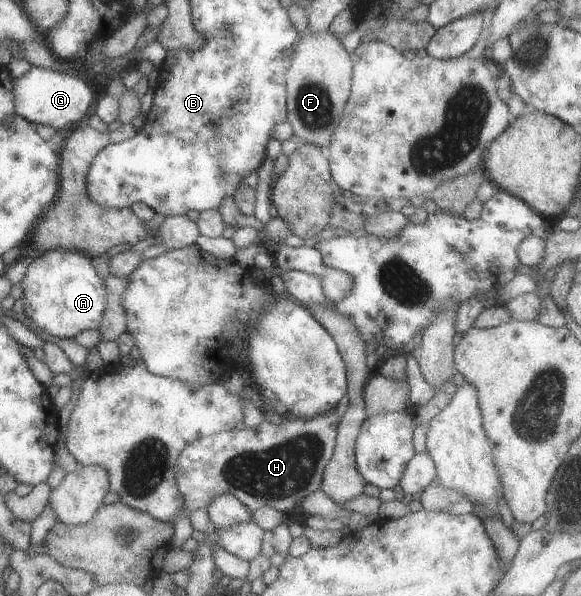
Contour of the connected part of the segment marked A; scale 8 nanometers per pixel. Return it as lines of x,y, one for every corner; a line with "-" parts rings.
52,249
31,261
21,285
24,313
35,327
65,339
73,339
81,332
101,327
107,290
104,278
97,274
92,259
93,256
83,251

